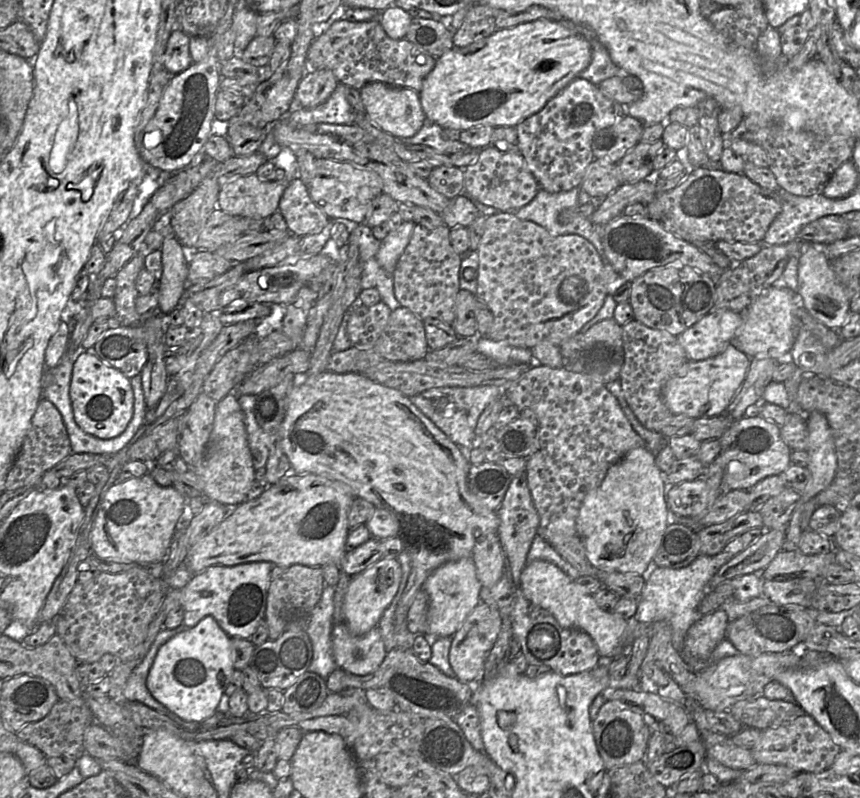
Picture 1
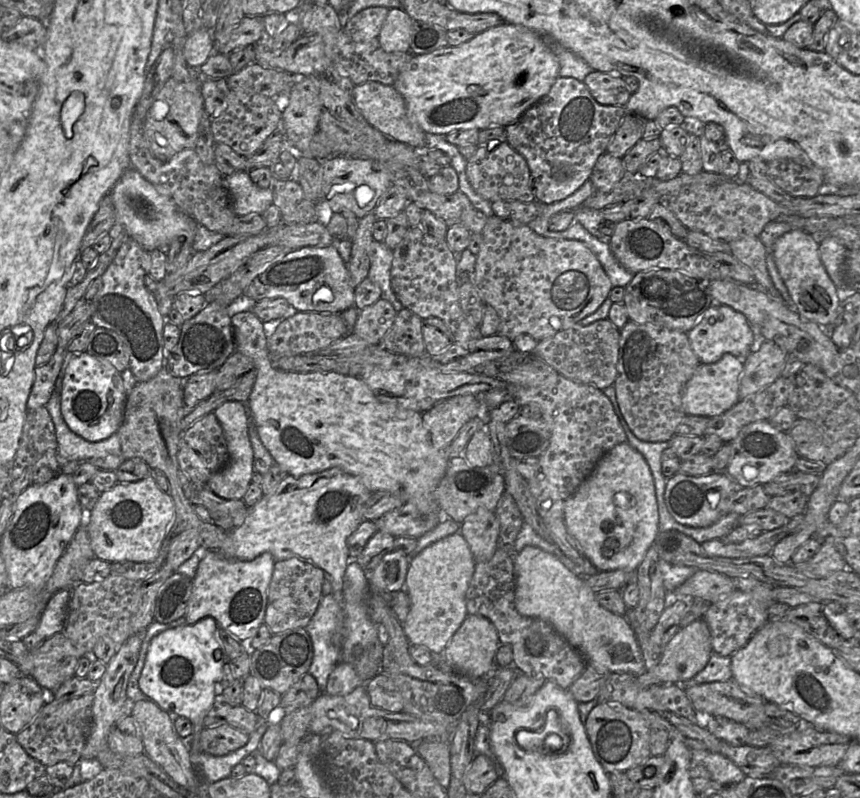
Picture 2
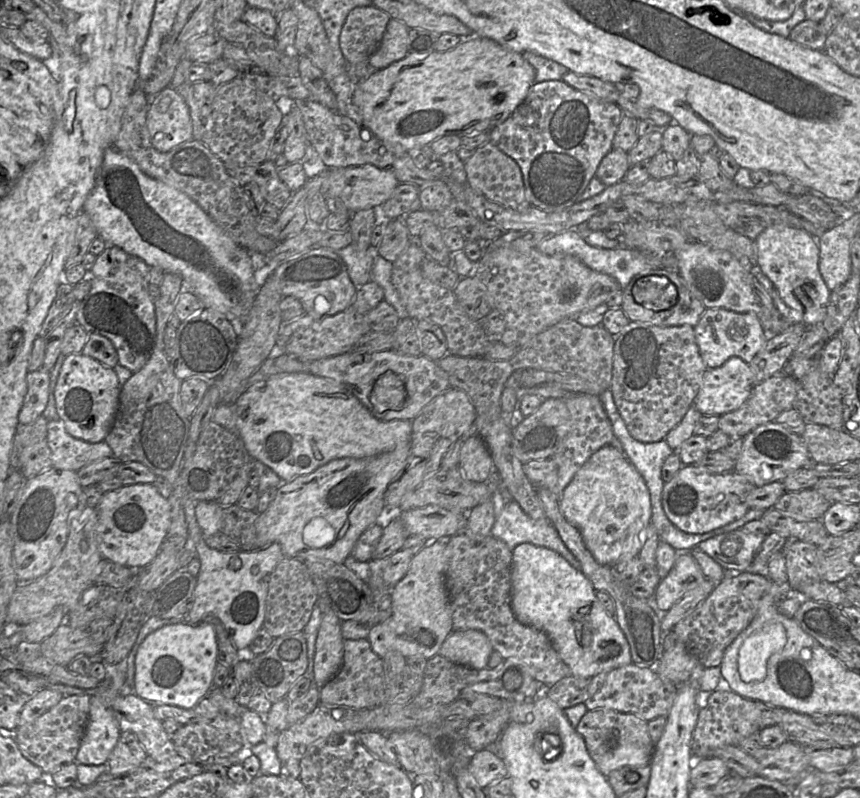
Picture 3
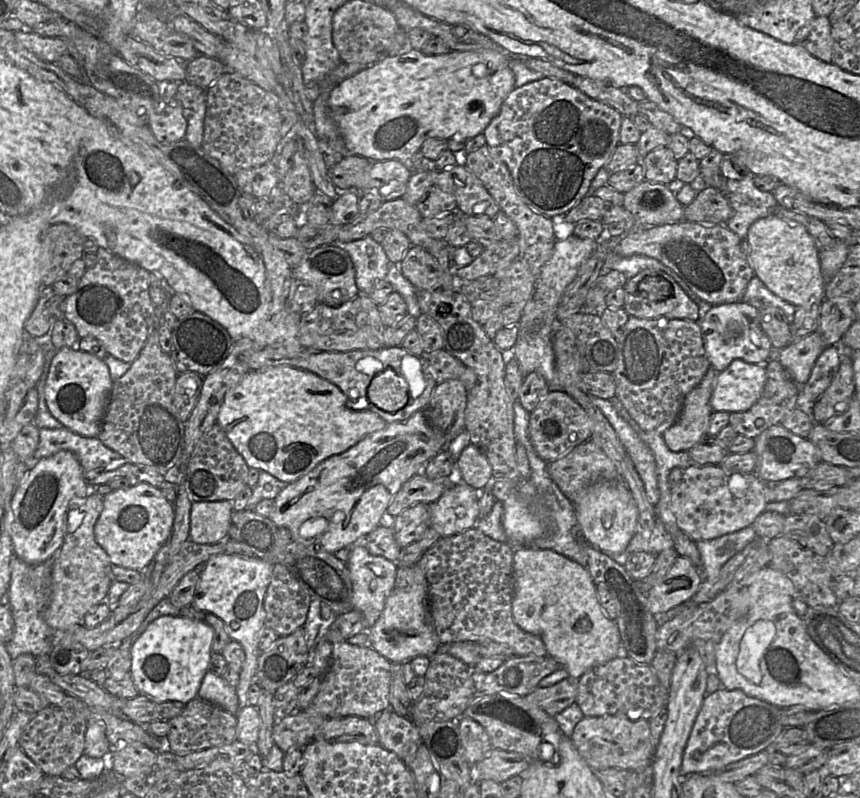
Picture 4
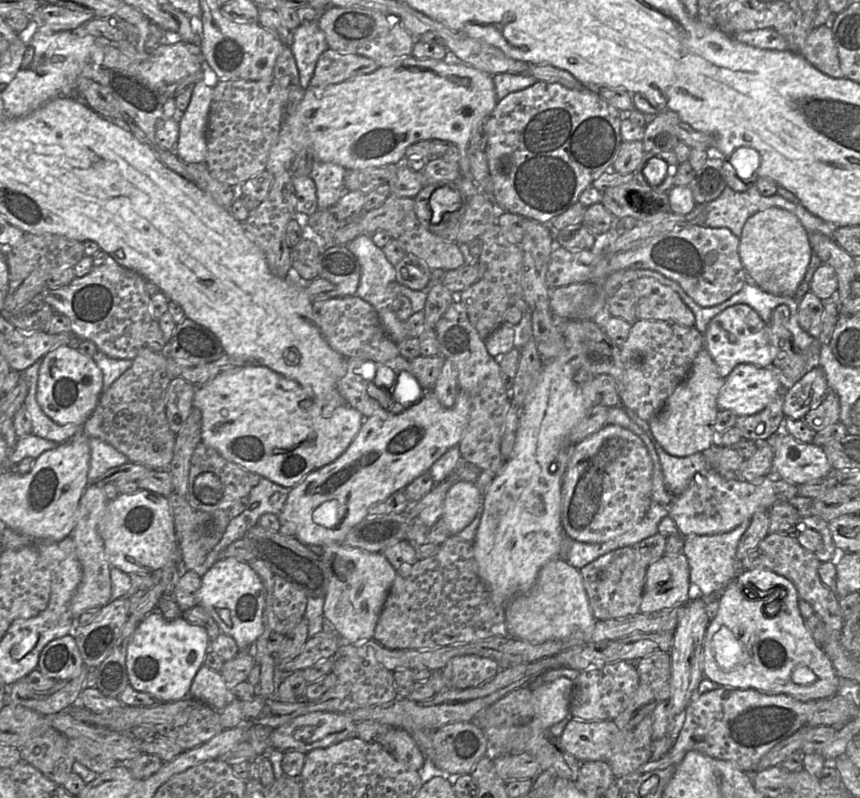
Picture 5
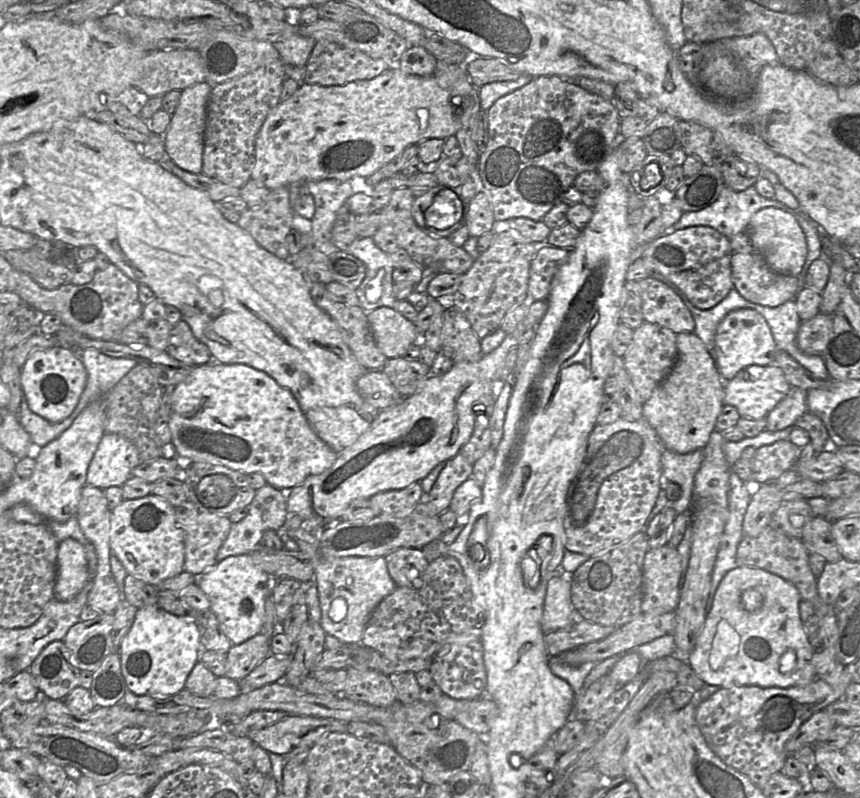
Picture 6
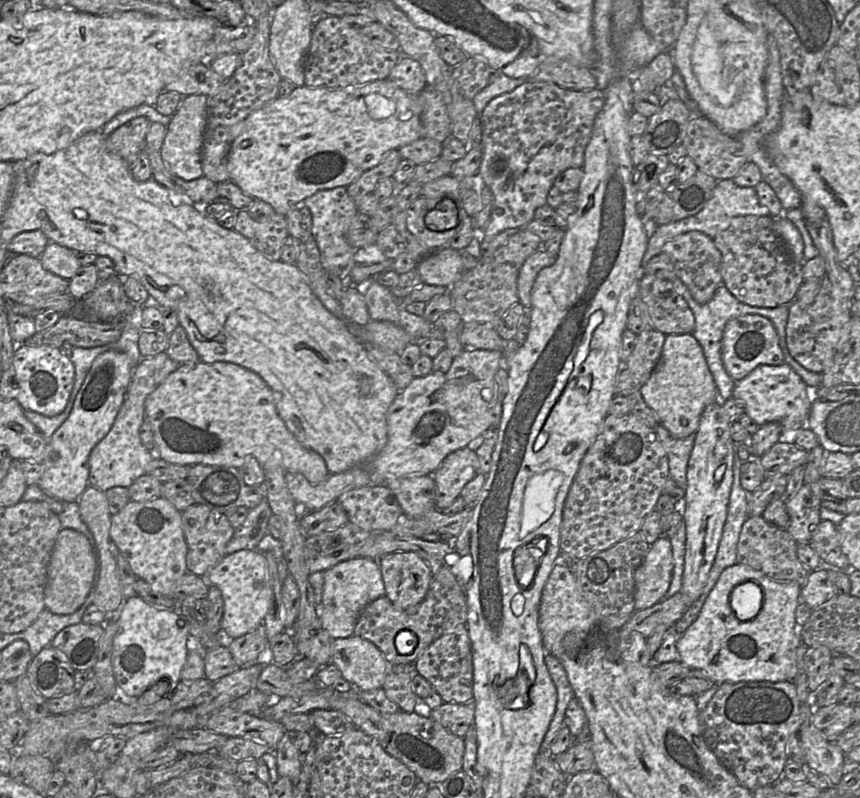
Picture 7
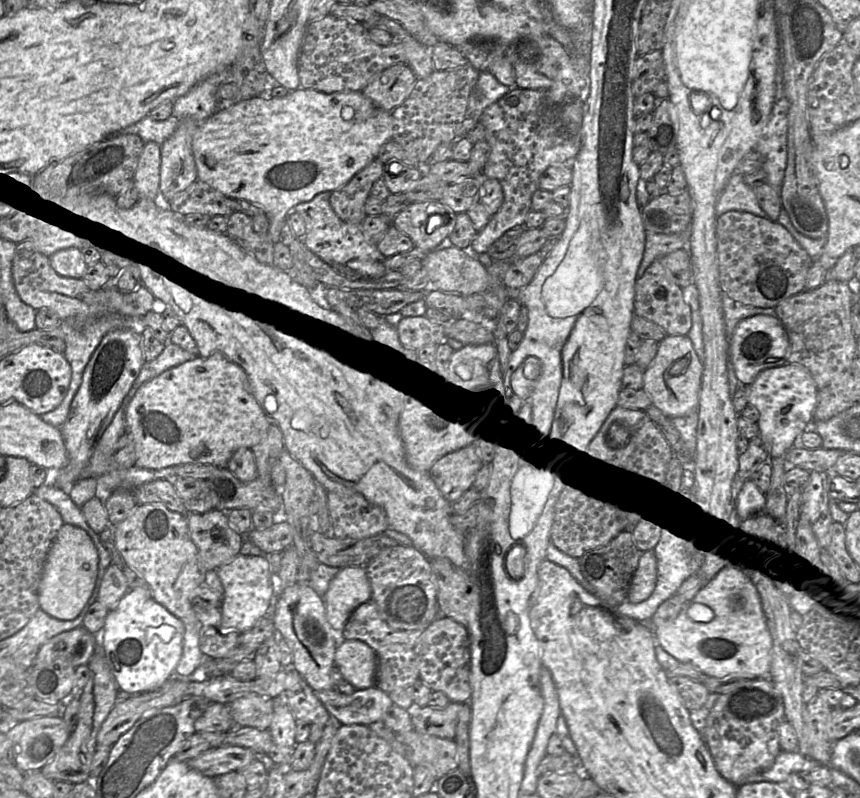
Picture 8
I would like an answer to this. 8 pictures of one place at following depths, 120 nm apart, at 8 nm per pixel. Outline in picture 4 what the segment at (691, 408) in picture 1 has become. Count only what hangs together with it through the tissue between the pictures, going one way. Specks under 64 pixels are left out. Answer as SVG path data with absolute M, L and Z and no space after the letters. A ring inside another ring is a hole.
M741 359L717 373L710 406L713 412L744 412L760 398L766 382L765 364L751 364Z

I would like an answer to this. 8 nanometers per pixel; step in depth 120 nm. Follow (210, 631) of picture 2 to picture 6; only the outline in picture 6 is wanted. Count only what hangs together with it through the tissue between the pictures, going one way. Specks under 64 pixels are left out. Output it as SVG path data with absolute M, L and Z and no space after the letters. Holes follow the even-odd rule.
M158 606L139 608L119 648L121 671L127 689L138 696L161 697L182 691L190 672L199 661L200 640L200 629L192 620L172 615Z

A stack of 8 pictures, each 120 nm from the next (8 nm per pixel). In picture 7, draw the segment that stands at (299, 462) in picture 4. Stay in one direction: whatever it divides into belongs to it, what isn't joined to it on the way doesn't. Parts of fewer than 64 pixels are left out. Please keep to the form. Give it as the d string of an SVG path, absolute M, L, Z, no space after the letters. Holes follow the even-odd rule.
M236 363L181 364L146 398L145 419L153 432L157 455L170 463L240 468L248 458L254 457L262 468L282 466L285 472L302 474L314 485L325 481L330 474L324 458L302 445L279 416L278 393L257 373Z

